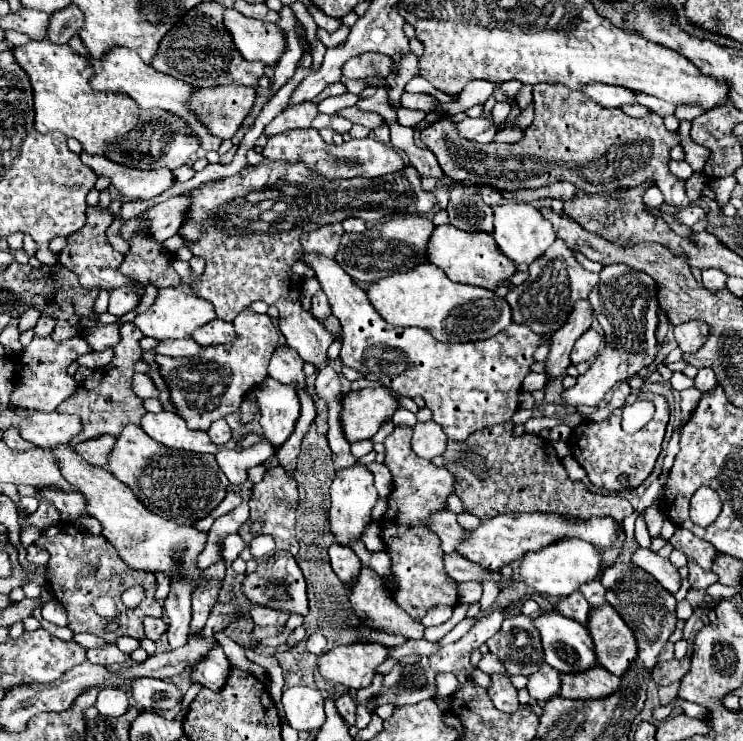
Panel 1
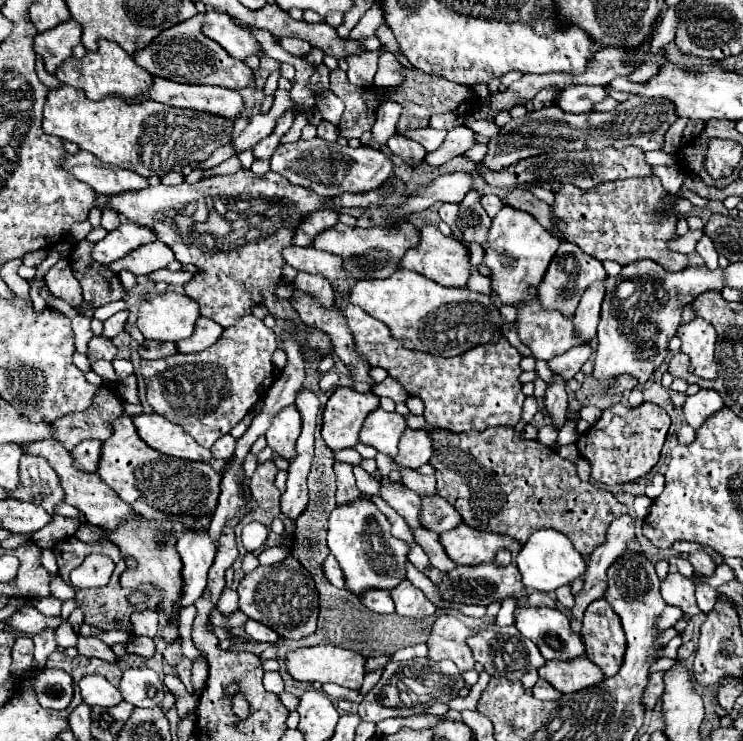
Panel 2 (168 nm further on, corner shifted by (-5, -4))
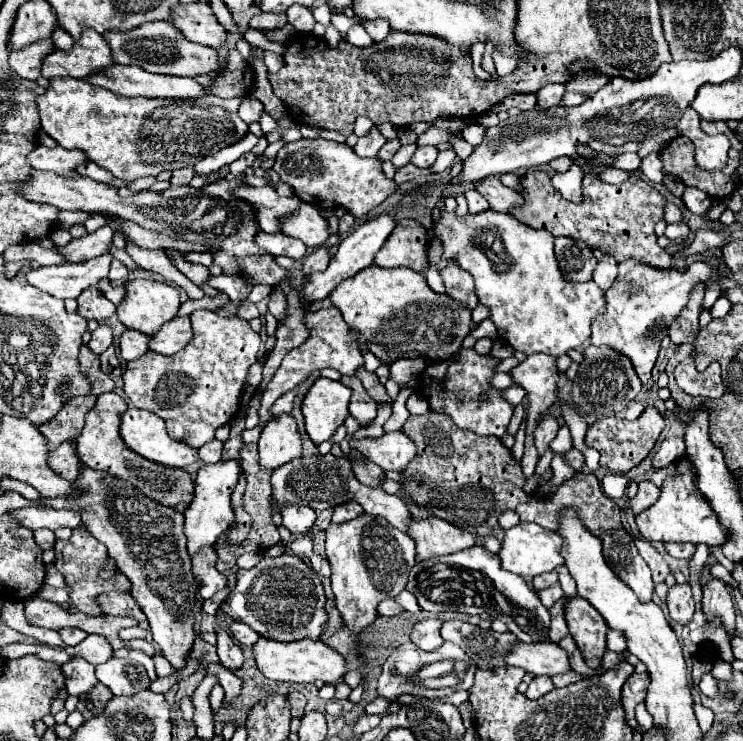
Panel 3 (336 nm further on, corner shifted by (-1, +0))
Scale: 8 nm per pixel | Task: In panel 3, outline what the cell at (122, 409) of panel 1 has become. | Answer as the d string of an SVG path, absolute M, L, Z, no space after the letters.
M80 396L74 398L70 404L66 404L50 422L38 426L38 432L46 438L48 450L54 450L62 442L70 438L78 438L82 426L84 426L84 416L86 412L94 406L96 398L94 396Z

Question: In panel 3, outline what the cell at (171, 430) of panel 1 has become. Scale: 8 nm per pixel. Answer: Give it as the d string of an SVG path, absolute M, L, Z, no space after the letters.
M128 406L128 410L122 414L122 424L120 424L120 436L124 440L124 444L136 452L138 456L162 464L162 466L170 466L170 468L186 468L188 464L198 460L198 452L190 446L186 446L184 442L176 442L166 434L166 426L162 422L162 418L158 418L156 414L148 412L148 410L138 410L134 406Z

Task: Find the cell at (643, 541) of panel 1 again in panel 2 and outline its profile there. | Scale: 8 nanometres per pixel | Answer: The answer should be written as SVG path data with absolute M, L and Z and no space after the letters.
M672 557L670 559L670 564L677 566L678 572L680 572L683 576L691 578L694 574L694 568L688 560Z

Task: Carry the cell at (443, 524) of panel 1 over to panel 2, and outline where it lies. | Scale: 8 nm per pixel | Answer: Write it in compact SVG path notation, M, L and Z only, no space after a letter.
M382 486L380 496L384 498L386 504L390 504L408 522L410 528L422 528L422 524L420 524L420 498L412 490Z

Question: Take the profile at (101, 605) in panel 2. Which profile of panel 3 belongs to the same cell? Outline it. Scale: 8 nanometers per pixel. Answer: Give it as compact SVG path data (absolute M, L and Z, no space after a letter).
M76 528L72 532L72 536L68 540L56 540L56 568L62 572L66 584L72 588L70 592L70 612L86 612L86 614L102 614L98 610L98 604L94 602L94 598L102 592L112 592L112 590L118 590L118 592L128 592L130 590L130 580L126 580L126 576L122 572L118 572L118 576L114 580L100 580L98 578L98 572L102 570L102 566L106 564L106 548L102 546L102 542L98 542L96 538L90 536L90 532L86 528Z

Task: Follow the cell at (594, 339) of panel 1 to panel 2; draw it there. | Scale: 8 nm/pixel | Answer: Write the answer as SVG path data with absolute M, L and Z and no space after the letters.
M590 344L574 346L574 348L570 348L566 354L550 360L548 366L550 366L552 372L558 372L558 374L562 374L566 380L570 380L570 378L582 368L582 364L590 358L592 352L594 352L594 350L592 350Z

